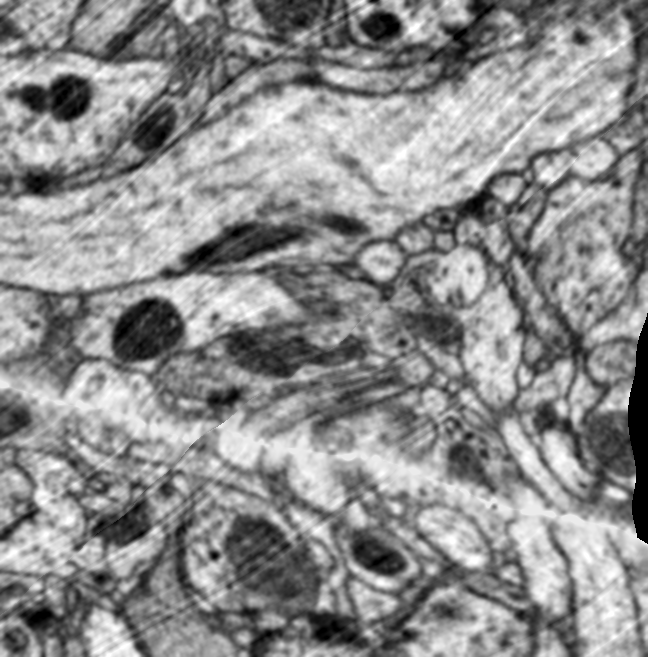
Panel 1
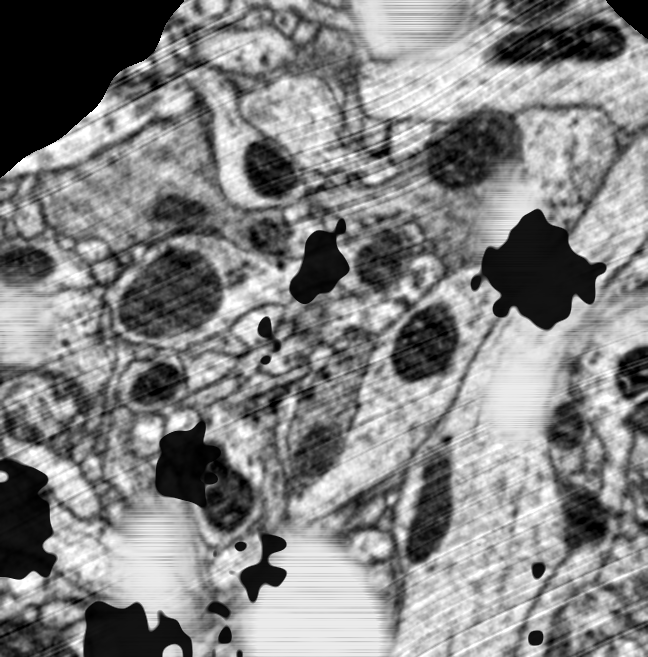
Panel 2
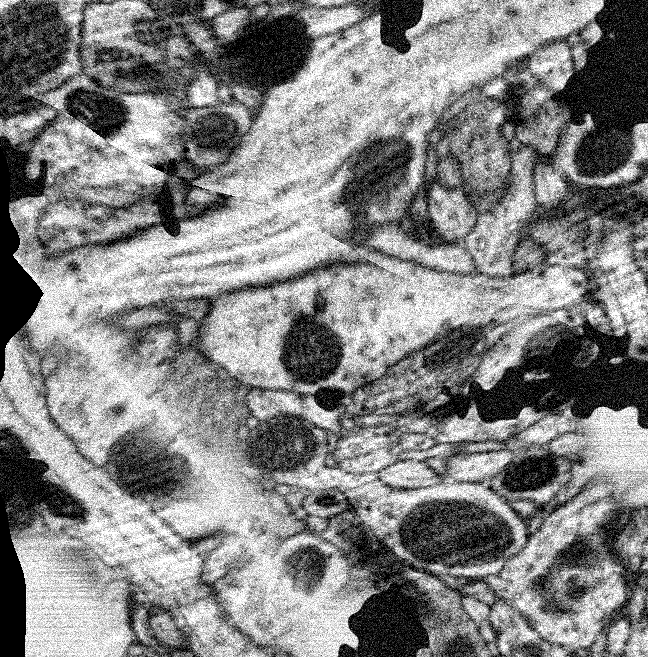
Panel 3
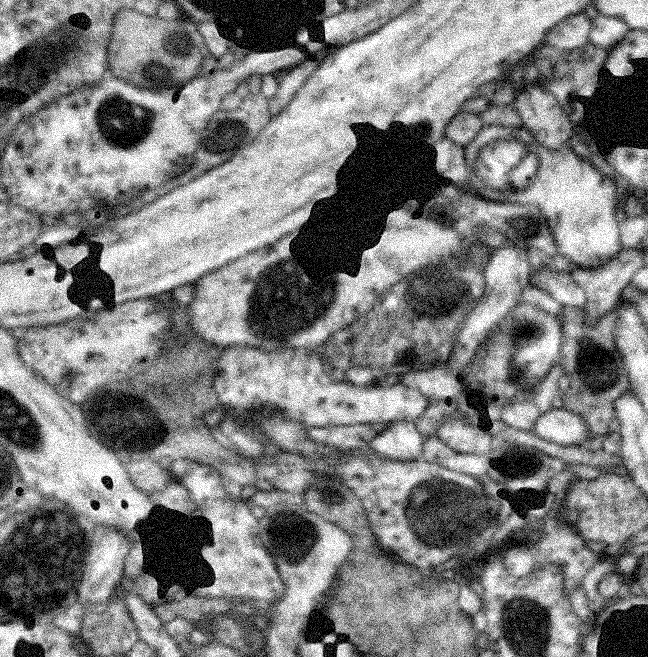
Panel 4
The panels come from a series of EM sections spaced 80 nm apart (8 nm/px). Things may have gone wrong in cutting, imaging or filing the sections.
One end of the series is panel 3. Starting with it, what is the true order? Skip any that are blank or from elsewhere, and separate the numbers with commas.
3, 2, 4, 1

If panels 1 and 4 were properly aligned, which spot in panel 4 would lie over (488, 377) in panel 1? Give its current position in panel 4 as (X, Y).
(588, 250)

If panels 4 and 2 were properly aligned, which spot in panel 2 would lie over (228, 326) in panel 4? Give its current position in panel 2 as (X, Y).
(454, 295)

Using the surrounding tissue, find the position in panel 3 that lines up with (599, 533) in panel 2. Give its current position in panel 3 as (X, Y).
(276, 41)

